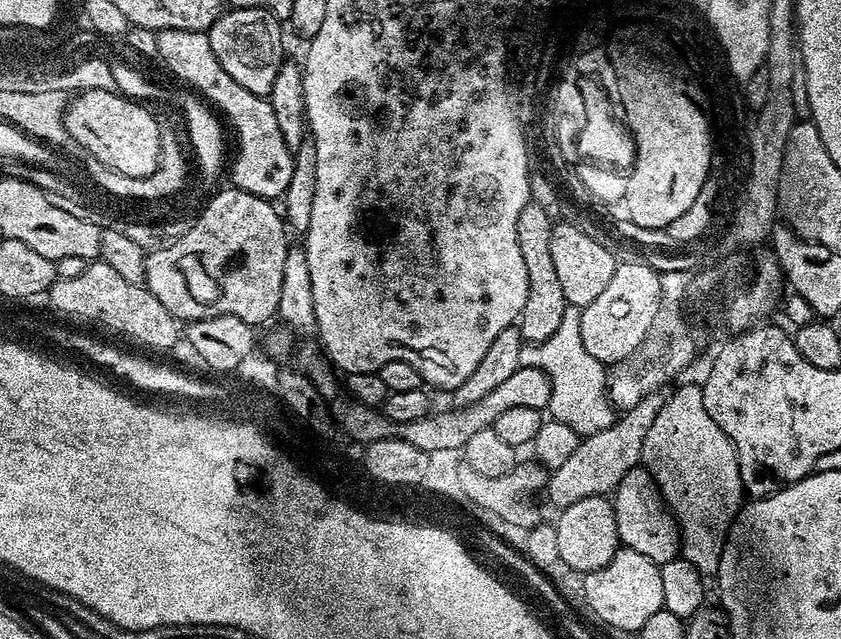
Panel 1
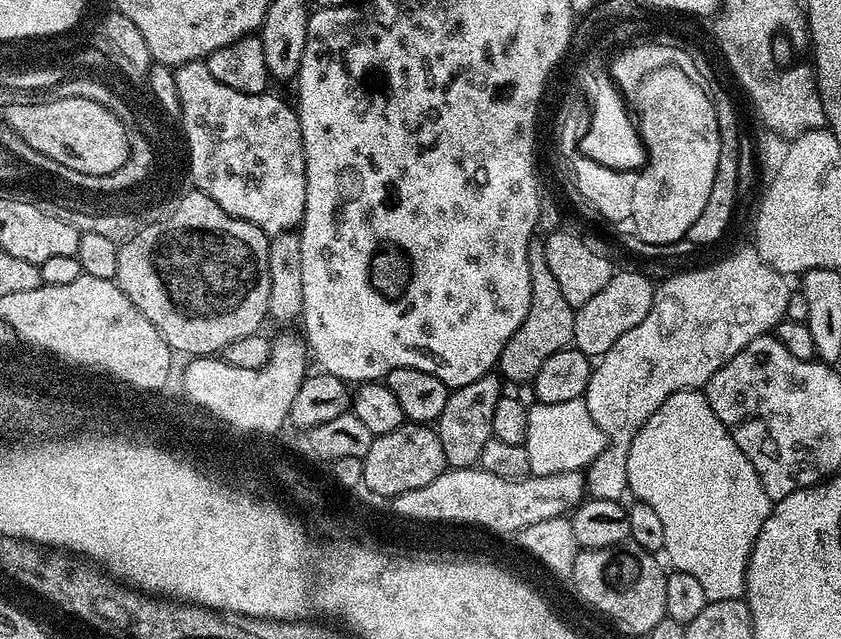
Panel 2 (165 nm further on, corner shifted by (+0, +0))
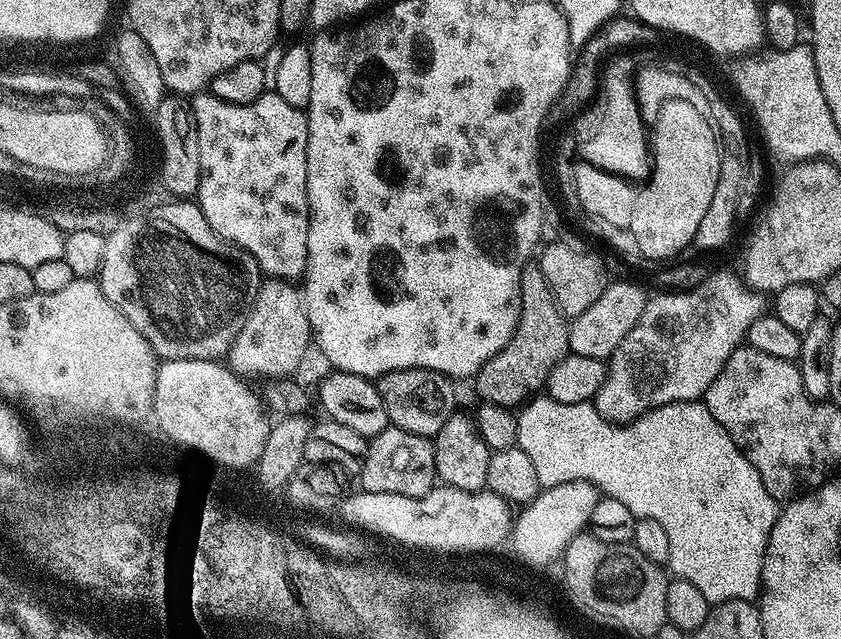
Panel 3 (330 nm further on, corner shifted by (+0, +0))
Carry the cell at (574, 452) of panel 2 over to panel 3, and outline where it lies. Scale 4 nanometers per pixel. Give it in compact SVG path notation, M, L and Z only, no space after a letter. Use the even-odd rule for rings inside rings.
M540 394L527 401L519 409L516 425L518 426L516 447L526 450L526 455L529 456L535 472L538 473L541 489L553 488L575 480L585 480L594 485L603 495L618 498L618 502L624 503L630 510L630 514L634 514L637 518L642 520L654 518L654 522L658 522L661 524L662 530L666 530L666 538L670 538L670 558L667 567L670 572L672 568L671 575L686 582L694 582L694 586L698 586L699 592L708 599L709 605L715 606L727 600L755 601L759 597L762 591L760 579L764 565L764 551L768 545L770 530L774 530L774 522L780 515L781 505L770 494L770 490L766 490L766 486L762 486L762 478L758 474L758 470L754 470L754 466L746 458L746 454L742 454L742 450L736 445L734 438L730 438L730 434L726 434L722 422L718 422L718 418L714 418L714 414L710 414L710 410L703 402L700 400L676 400L672 404L658 406L649 412L643 412L636 420L616 423L600 413L595 403L563 404L562 402L554 402L546 394Z

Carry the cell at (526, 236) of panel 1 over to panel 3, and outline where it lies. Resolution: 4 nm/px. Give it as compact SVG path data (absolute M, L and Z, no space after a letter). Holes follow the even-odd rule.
M529 262L520 275L520 320L516 324L514 334L510 342L506 342L506 346L498 350L498 354L494 354L494 358L490 358L490 362L486 362L486 366L482 366L482 370L475 374L474 383L476 392L480 395L479 399L486 404L497 404L513 410L533 399L547 385L550 370L554 370L554 366L558 366L558 362L569 355L568 325L569 321L560 312L539 263Z

